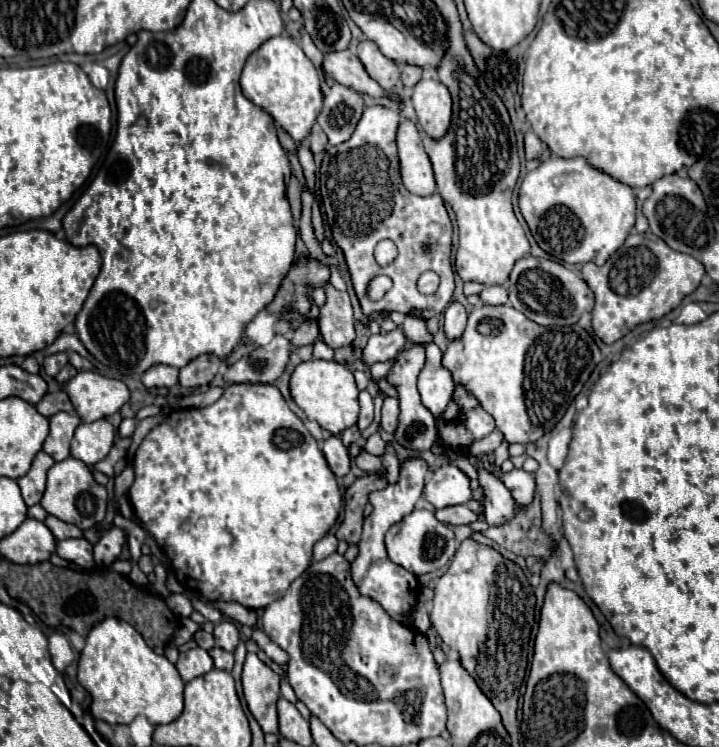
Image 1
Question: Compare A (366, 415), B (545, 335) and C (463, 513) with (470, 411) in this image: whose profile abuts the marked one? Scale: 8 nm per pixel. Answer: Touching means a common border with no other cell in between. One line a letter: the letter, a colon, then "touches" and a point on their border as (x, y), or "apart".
A: apart
B: touches (479, 403)
C: apart

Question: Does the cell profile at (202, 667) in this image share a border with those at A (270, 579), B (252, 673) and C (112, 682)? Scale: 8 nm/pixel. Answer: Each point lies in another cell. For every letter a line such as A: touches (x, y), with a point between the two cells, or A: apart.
A: apart
B: apart
C: touches (179, 674)

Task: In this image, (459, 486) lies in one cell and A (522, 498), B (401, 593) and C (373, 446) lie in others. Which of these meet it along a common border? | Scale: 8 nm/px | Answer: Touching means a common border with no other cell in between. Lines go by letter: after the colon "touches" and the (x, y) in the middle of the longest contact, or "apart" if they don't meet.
A: apart
B: touches (424, 485)
C: apart

